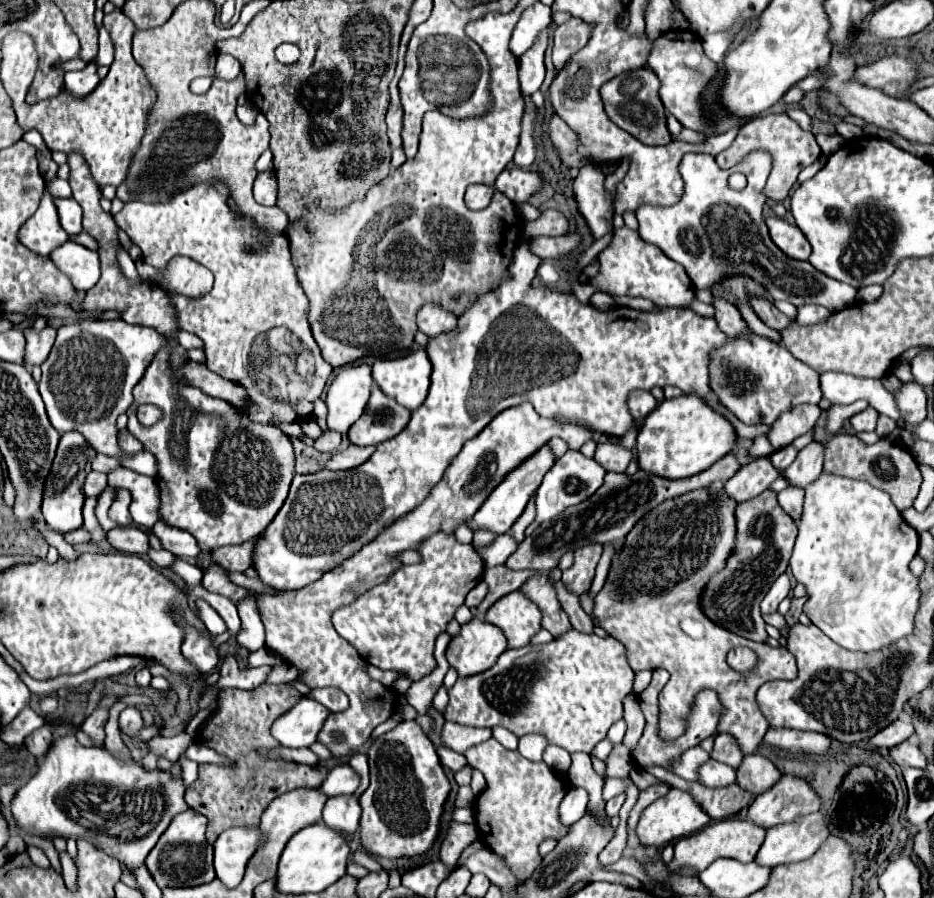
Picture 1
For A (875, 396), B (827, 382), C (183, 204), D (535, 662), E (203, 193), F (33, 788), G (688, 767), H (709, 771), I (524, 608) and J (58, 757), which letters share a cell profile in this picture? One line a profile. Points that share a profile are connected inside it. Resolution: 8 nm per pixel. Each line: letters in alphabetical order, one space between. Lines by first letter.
A B
C E
D
F J
G
H
I

